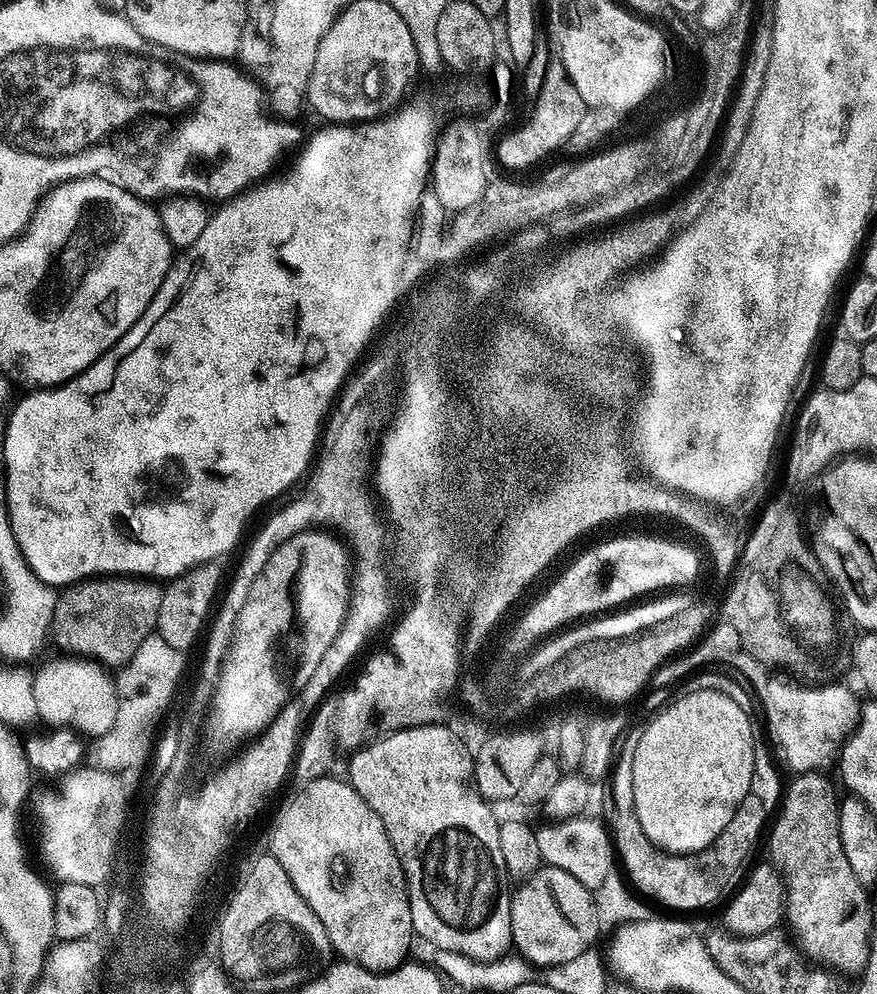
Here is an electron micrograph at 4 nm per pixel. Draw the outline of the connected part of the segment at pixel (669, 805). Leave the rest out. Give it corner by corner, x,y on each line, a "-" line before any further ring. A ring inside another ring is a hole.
689,690
685,696
680,696
669,708
664,708
648,725
644,728
644,733
640,736
640,741
636,744
636,749
630,752
634,774
634,810
637,811
638,822
642,822
642,830
650,842
654,842
659,848
664,849
669,854
683,854
685,852
701,852
704,848
709,848
726,830
730,818
738,810
741,802
750,796
752,790
752,775
754,774
754,750
758,746
758,740
752,733
752,720
744,713
744,704
734,702
734,698
726,698
726,694
715,692
714,690

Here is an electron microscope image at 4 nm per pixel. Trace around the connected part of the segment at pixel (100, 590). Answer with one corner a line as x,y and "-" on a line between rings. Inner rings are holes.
93,578
65,587
57,595
50,635
53,642
64,651
61,653
95,662
108,670
119,670
130,662
130,658
134,658
138,646
142,646
142,642
153,635
158,618
158,606
162,606
162,590
154,582
122,580
125,579

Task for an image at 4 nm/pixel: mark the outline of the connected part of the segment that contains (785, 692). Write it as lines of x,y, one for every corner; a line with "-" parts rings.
769,679
758,693
758,700
764,703
768,732
773,742
780,747
785,762
793,768
793,773
827,769
827,764
837,759
841,744
855,725
858,700
842,685
832,684
836,682
805,686
795,679
784,679
788,680

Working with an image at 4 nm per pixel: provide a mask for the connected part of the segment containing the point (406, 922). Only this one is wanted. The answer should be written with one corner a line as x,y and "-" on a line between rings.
326,775
320,780
310,780
303,785
301,792
296,792
284,805
280,808
280,813
276,816
276,825
272,828
272,848
270,854
282,866
282,870
286,870
286,874
290,878
290,882
294,886
294,890
298,890
298,894
310,906
310,910
314,912
318,918
318,922
322,924
328,935
328,943
331,951
337,952
337,957
343,958
345,961
362,966
371,972
390,972
397,965
403,963
409,955
412,937
412,919
410,918
410,910
408,909
408,890
404,886
404,872
400,869
400,860
394,854
394,850
390,846
390,840
382,826
379,818
374,814
374,810
370,810
370,806
366,806
363,798
352,789
351,784
343,779
332,780
331,775

